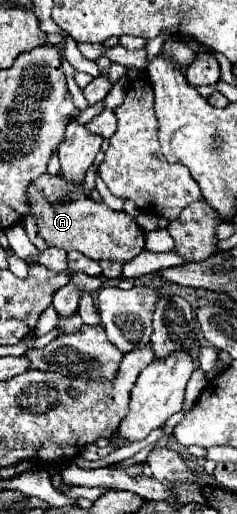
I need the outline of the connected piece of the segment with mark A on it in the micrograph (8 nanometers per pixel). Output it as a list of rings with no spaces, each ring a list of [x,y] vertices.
[[[61,173],[59,175],[41,175],[27,187],[27,203],[29,215],[33,215],[37,223],[39,235],[47,241],[49,247],[59,247],[69,251],[79,251],[93,261],[129,261],[137,257],[145,249],[145,233],[137,225],[135,217],[113,211],[105,201],[95,201],[85,195],[81,183],[69,183]]]

